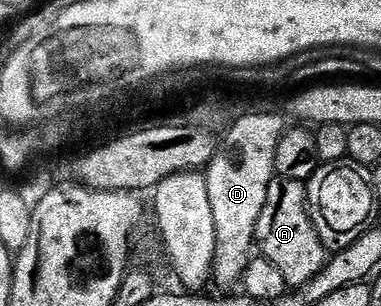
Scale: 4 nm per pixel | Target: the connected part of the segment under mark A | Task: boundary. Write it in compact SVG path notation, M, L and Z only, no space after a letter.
M273 176L266 191L266 207L256 228L256 245L259 252L286 279L289 287L305 285L324 269L330 256L329 246L320 238L320 232L314 227L311 215L308 214L308 191L303 181Z

